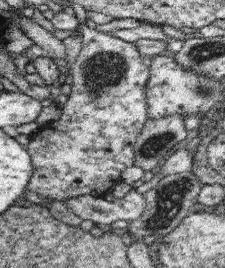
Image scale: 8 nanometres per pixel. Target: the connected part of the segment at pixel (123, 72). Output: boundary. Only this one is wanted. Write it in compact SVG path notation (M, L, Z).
M86 25L78 27L78 31L82 33L82 49L76 61L71 65L72 92L68 97L68 102L61 108L62 115L60 119L43 124L40 129L31 136L27 147L33 165L33 174L29 179L27 191L34 191L34 193L38 193L38 195L42 195L42 197L48 197L52 201L65 202L67 199L78 196L91 196L94 198L100 198L102 196L108 197L111 187L121 181L120 175L122 175L122 171L134 163L136 137L138 137L138 134L142 131L143 125L147 120L145 86L148 82L148 77L150 77L150 70L149 67L146 67L142 62L144 57L139 52L137 45L116 38L112 36L112 34L105 34L104 32L99 32L97 29L88 28Z

